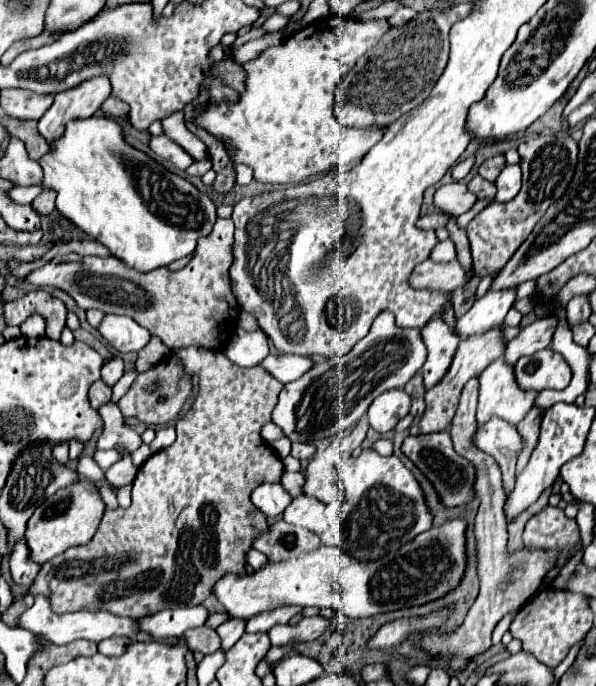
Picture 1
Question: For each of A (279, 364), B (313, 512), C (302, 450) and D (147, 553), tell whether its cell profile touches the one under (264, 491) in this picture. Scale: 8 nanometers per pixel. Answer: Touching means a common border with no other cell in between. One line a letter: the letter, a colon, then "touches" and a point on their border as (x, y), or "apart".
A: apart
B: touches (287, 506)
C: apart
D: touches (255, 504)

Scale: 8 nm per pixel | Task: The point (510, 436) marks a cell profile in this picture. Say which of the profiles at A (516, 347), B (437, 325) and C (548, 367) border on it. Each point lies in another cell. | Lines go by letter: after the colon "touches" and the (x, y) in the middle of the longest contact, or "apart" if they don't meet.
A: apart
B: apart
C: apart

